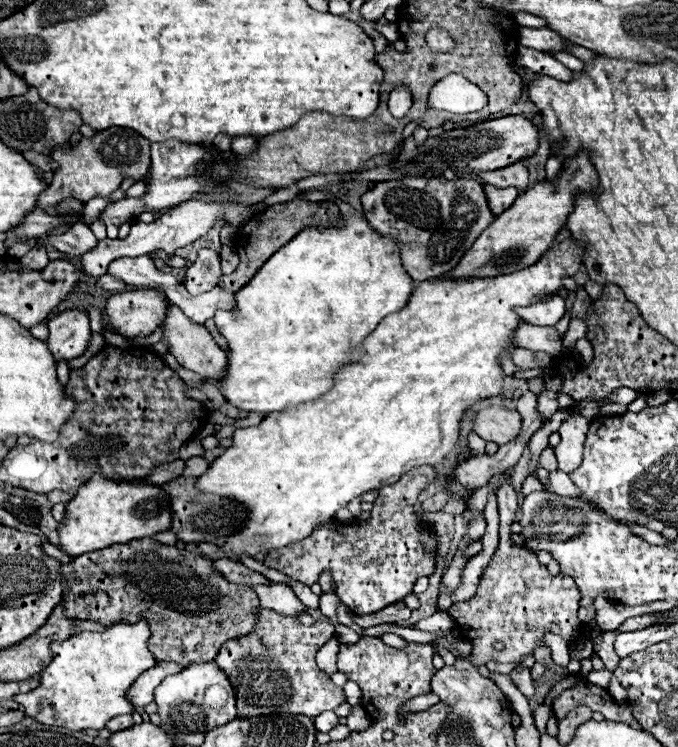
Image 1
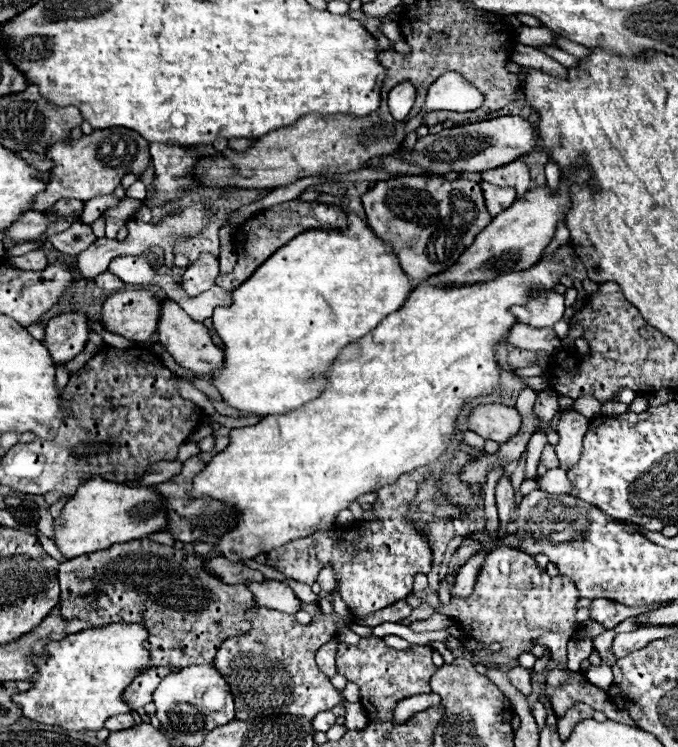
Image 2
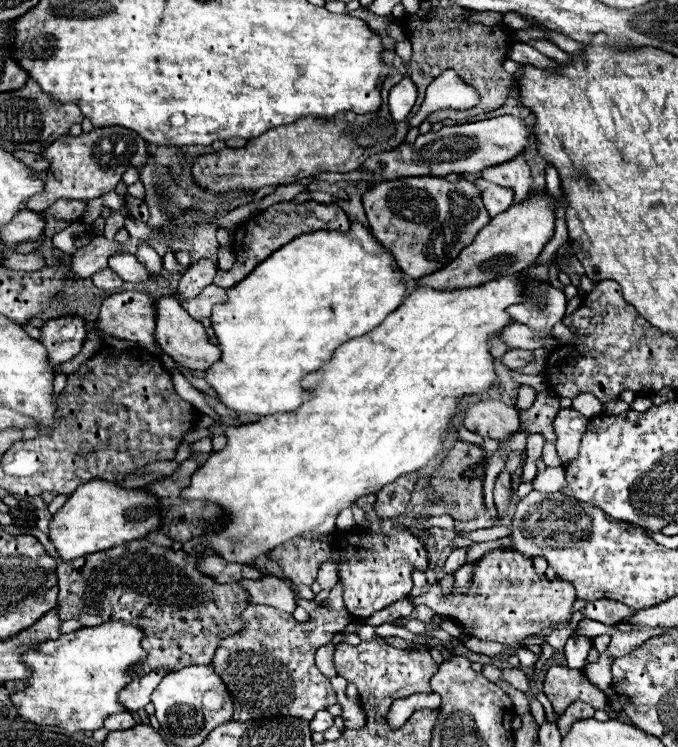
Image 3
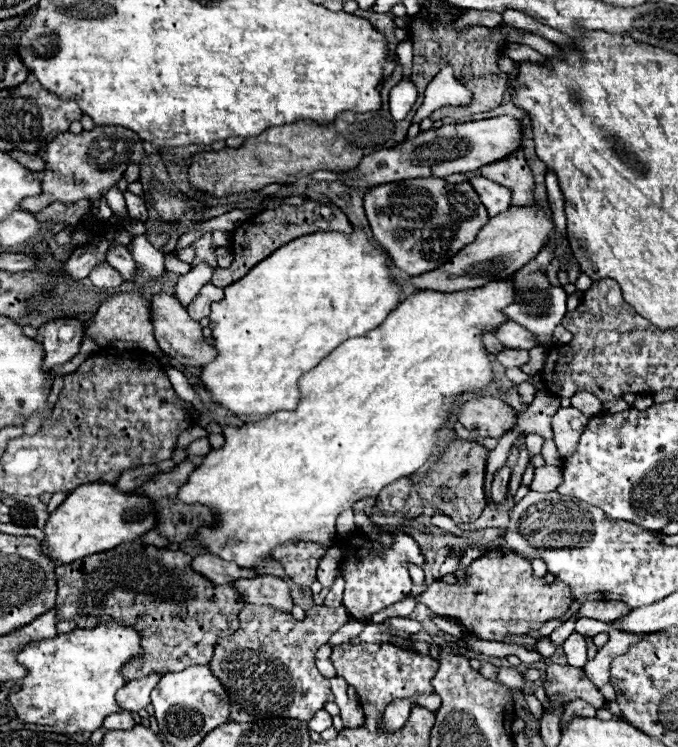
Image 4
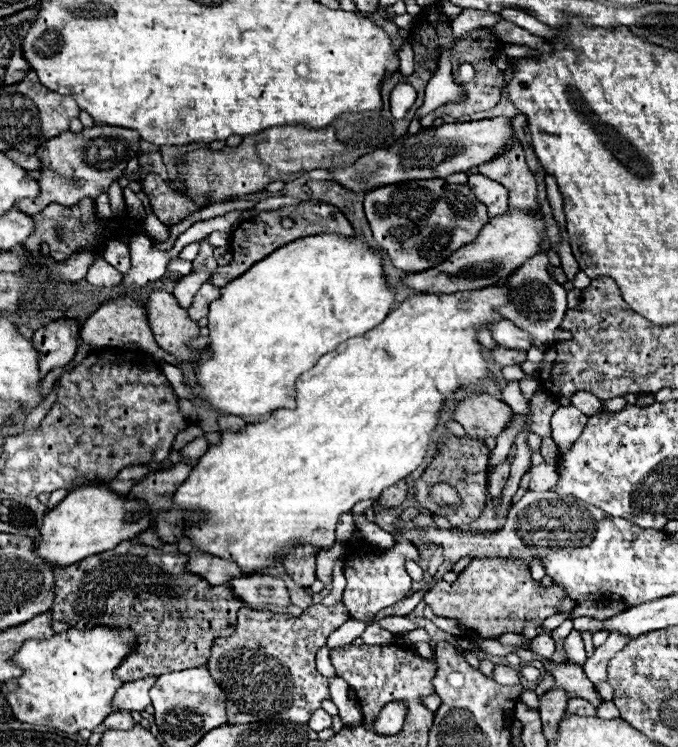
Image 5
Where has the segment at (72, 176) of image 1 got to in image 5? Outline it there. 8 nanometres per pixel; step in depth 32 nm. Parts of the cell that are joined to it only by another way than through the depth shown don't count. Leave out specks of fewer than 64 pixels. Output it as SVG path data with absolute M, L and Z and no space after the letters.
M94 126L80 134L64 132L36 150L42 160L40 194L36 198L24 198L16 202L16 210L26 214L38 214L48 204L58 202L62 206L74 206L82 198L98 198L110 188L114 180L122 176L130 158L140 158L140 136L134 130L120 126Z

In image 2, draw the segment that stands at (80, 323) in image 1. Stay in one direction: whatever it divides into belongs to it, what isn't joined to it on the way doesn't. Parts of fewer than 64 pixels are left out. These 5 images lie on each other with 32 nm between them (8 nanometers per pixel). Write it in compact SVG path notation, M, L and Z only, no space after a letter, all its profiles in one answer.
M66 312L46 324L46 338L42 342L52 354L54 364L60 364L82 354L88 334L88 318L80 312Z

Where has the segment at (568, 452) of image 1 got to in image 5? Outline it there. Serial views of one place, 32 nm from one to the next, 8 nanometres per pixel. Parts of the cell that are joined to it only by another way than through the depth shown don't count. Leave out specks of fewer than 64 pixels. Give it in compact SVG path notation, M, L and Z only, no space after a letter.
M560 406L552 416L552 438L560 452L568 452L580 438L586 416L574 406Z

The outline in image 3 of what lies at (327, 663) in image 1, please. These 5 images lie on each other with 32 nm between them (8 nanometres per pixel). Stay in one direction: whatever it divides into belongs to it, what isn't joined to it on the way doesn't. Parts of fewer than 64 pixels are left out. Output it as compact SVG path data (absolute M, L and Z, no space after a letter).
M330 642L326 646L320 646L318 652L316 652L316 666L328 678L334 678L336 676L336 668L334 668L334 648L336 648L336 644Z

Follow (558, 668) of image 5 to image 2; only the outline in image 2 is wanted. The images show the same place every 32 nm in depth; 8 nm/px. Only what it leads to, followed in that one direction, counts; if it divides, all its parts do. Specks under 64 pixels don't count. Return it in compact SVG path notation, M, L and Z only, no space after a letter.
M550 670L548 682L546 682L546 696L552 702L552 708L556 710L556 716L562 718L568 708L582 702L588 704L592 710L604 712L608 720L624 722L630 726L636 726L636 722L630 718L626 708L618 708L608 692L602 688L596 688L594 684L588 684L584 680L582 672L570 672L570 670Z

